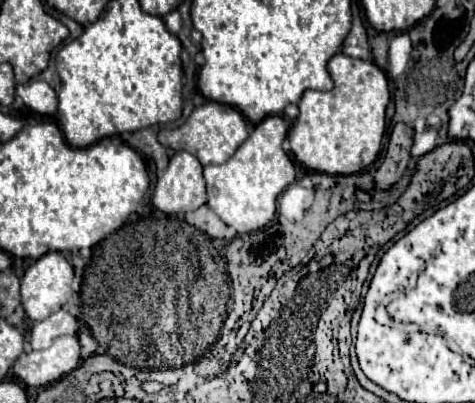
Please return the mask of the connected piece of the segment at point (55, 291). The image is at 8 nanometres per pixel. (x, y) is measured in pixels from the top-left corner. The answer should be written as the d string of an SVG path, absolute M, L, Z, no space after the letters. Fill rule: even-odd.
M53 251L53 253L45 253L43 257L39 257L23 275L21 279L21 305L27 313L27 317L31 321L41 321L45 317L49 317L51 313L59 311L73 295L71 289L71 281L73 281L73 267L67 263L67 259Z

